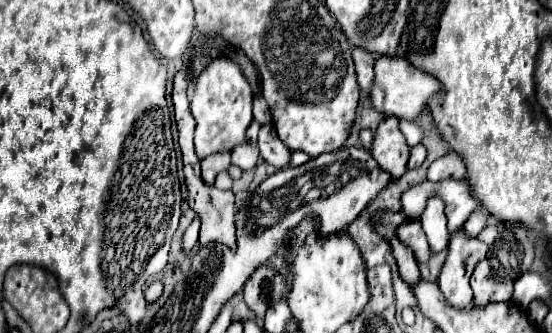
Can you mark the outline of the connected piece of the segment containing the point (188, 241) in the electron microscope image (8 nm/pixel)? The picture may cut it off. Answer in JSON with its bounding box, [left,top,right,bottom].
[183,219,199,255]

